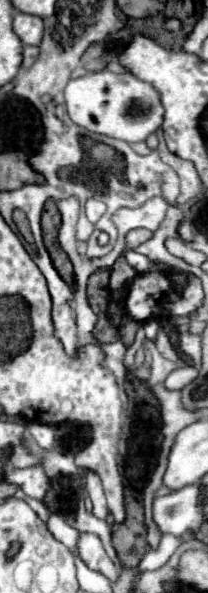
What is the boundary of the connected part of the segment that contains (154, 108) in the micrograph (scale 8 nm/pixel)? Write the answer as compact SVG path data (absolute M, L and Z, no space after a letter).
M108 69L72 79L66 87L66 107L76 125L126 143L146 141L146 137L156 133L164 121L160 95L150 83L134 77L132 73L118 75Z

